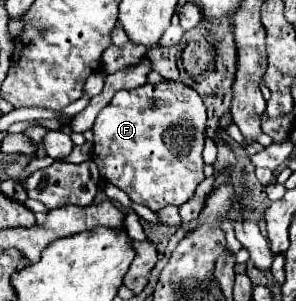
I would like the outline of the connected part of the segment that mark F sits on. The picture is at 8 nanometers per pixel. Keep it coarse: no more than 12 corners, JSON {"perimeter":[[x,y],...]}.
{"perimeter":[[172,80],[94,122],[104,182],[158,212],[204,180],[206,106]]}

